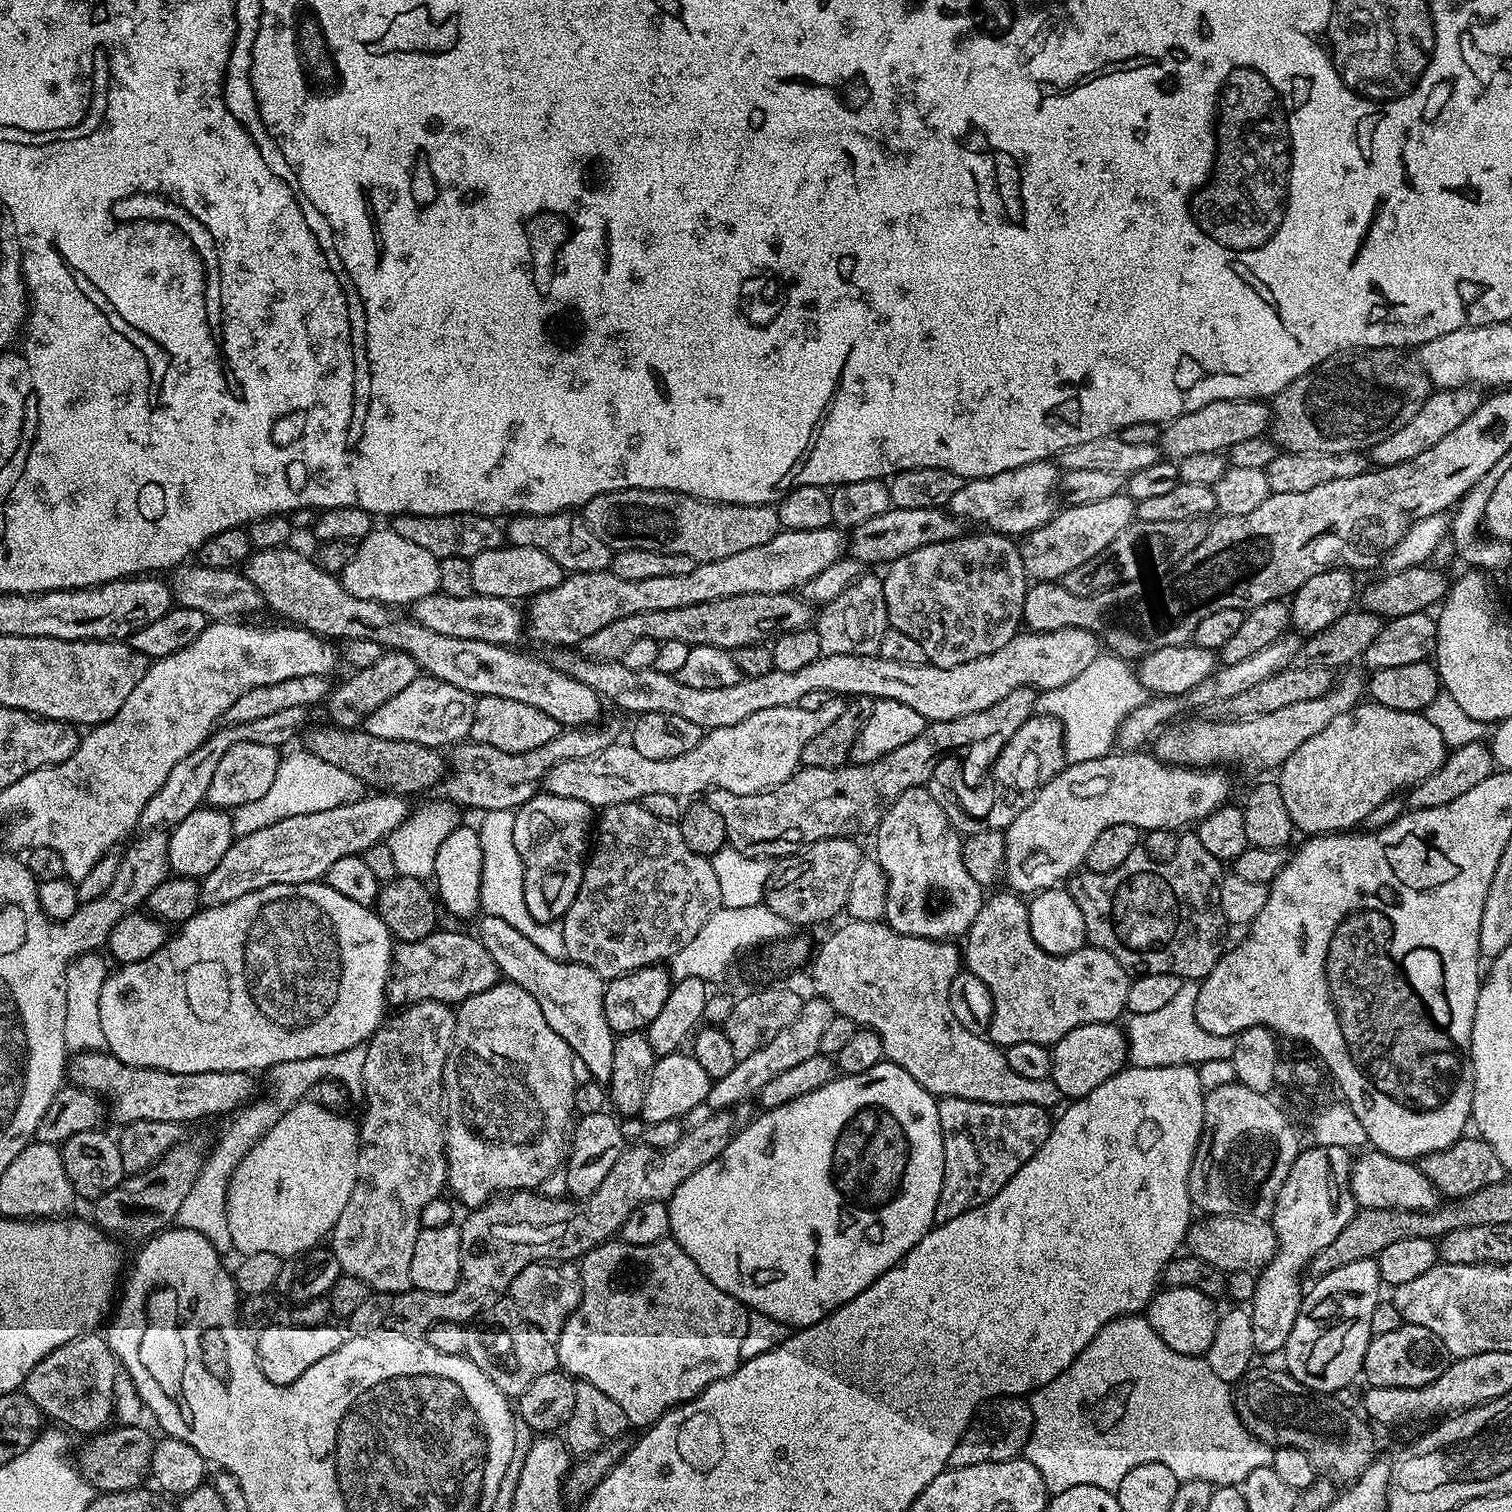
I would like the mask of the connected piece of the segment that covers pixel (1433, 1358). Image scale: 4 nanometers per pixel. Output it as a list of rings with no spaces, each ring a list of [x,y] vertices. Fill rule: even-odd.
[[[1405,1322],[1391,1334],[1373,1336],[1364,1355],[1362,1376],[1374,1388],[1421,1388],[1443,1374],[1449,1363],[1448,1351],[1438,1334],[1430,1334],[1426,1326]]]

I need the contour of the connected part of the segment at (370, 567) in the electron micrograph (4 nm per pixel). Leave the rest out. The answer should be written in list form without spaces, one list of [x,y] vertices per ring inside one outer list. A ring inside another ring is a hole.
[[[377,527],[366,539],[359,541],[350,566],[342,573],[342,583],[354,598],[366,598],[389,606],[410,606],[418,598],[440,591],[440,560],[430,550],[408,542],[387,527]]]

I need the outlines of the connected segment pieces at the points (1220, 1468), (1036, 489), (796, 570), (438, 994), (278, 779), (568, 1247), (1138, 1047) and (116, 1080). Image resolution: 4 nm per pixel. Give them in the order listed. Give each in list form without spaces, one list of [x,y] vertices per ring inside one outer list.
[[[1143,1315],[1122,1316],[1120,1319],[1111,1320],[1106,1326],[1102,1326],[1102,1330],[1098,1330],[1098,1334],[1094,1334],[1090,1343],[1080,1351],[1078,1358],[1065,1372],[1058,1374],[1058,1378],[1054,1378],[1054,1382],[1046,1382],[1046,1386],[1037,1388],[1035,1392],[1031,1393],[1032,1433],[1028,1439],[1028,1445],[1024,1447],[1023,1459],[1028,1460],[1030,1466],[1034,1466],[1034,1470],[1038,1470],[1038,1474],[1042,1474],[1042,1482],[1046,1482],[1052,1496],[1062,1494],[1062,1490],[1070,1490],[1070,1486],[1082,1486],[1083,1484],[1098,1486],[1102,1490],[1115,1493],[1122,1478],[1126,1478],[1126,1474],[1130,1474],[1130,1470],[1134,1470],[1134,1466],[1142,1466],[1146,1462],[1162,1462],[1162,1466],[1168,1467],[1182,1482],[1204,1480],[1213,1486],[1239,1486],[1243,1484],[1246,1474],[1258,1470],[1258,1466],[1272,1467],[1274,1449],[1272,1445],[1262,1443],[1261,1440],[1255,1439],[1251,1432],[1245,1430],[1244,1424],[1236,1412],[1233,1389],[1228,1388],[1231,1388],[1229,1381],[1218,1378],[1218,1374],[1214,1374],[1214,1370],[1210,1370],[1207,1359],[1178,1354],[1174,1350],[1170,1350],[1170,1346],[1166,1346],[1166,1342],[1162,1342],[1162,1338],[1158,1338],[1158,1334],[1154,1334],[1154,1330]]]
[[[1051,459],[1039,460],[1001,474],[967,481],[955,498],[955,507],[964,508],[966,517],[974,522],[985,522],[987,529],[1000,535],[1023,537],[1047,523],[1056,513],[1058,504],[1054,502],[1054,492],[1056,496],[1061,491],[1062,472],[1055,464]]]
[[[833,526],[813,532],[781,530],[766,546],[730,554],[730,558],[697,563],[690,574],[666,574],[663,578],[627,580],[610,570],[602,572],[574,572],[554,590],[531,597],[526,608],[526,622],[530,632],[550,644],[579,646],[590,634],[598,634],[602,626],[610,626],[618,618],[630,614],[646,614],[650,610],[676,610],[678,606],[696,606],[698,602],[714,602],[738,594],[774,594],[803,589],[814,574],[822,574],[826,566],[841,559],[846,552],[846,536]]]
[[[437,930],[418,942],[409,944],[400,942],[395,945],[392,953],[392,974],[388,978],[387,999],[396,1006],[417,1004],[427,1000],[437,1000],[443,1004],[459,1005],[461,1000],[474,994],[482,994],[482,990],[490,990],[501,979],[501,972],[494,959],[490,958],[483,945],[475,935],[467,936],[464,932],[443,932]]]
[[[299,751],[281,759],[278,774],[274,774],[274,782],[270,790],[262,794],[262,798],[231,809],[232,831],[236,836],[254,834],[254,830],[274,826],[274,822],[282,822],[282,818],[294,818],[296,814],[318,814],[318,810],[330,810],[334,806],[364,799],[366,785],[354,774],[348,774],[346,770],[318,758],[312,752]]]
[[[745,1102],[735,1104],[733,1108],[713,1111],[712,1116],[700,1120],[681,1140],[673,1142],[669,1148],[651,1148],[645,1142],[636,1142],[625,1147],[620,1153],[618,1162],[606,1174],[602,1186],[594,1190],[594,1194],[583,1198],[563,1198],[555,1200],[552,1196],[539,1196],[536,1190],[521,1190],[507,1194],[497,1194],[478,1208],[471,1209],[464,1221],[459,1221],[460,1237],[462,1238],[462,1270],[460,1281],[454,1290],[443,1292],[437,1296],[431,1294],[413,1294],[412,1292],[372,1292],[354,1310],[350,1317],[351,1331],[356,1334],[402,1334],[403,1336],[423,1337],[438,1322],[458,1322],[467,1325],[476,1315],[487,1313],[494,1301],[501,1299],[507,1293],[508,1287],[518,1278],[518,1270],[526,1270],[526,1266],[541,1262],[576,1262],[581,1256],[585,1256],[590,1250],[597,1248],[599,1244],[606,1244],[623,1229],[626,1218],[637,1208],[646,1202],[669,1201],[674,1190],[694,1174],[706,1162],[714,1162],[726,1146],[737,1136],[743,1128],[748,1127],[753,1119],[753,1105]]]
[[[1181,983],[1178,994],[1166,1006],[1154,1014],[1129,1015],[1126,1023],[1128,1058],[1135,1067],[1178,1066],[1187,1064],[1199,1066],[1206,1062],[1231,1060],[1234,1054],[1234,1039],[1231,1036],[1210,1034],[1198,1026],[1194,1006],[1198,1002],[1199,983]]]
[[[107,1050],[75,1053],[70,1060],[70,1080],[75,1087],[85,1088],[103,1098],[110,1109],[111,1119],[113,1116],[120,1126],[139,1120],[174,1122],[184,1126],[187,1120],[204,1120],[223,1112],[235,1113],[254,1096],[253,1077],[247,1072],[174,1074],[157,1068],[126,1066]]]

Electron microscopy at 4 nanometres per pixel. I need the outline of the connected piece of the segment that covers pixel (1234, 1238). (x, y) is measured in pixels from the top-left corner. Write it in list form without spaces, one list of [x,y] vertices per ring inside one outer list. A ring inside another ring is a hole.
[[[1210,1216],[1197,1219],[1188,1228],[1186,1248],[1191,1255],[1210,1262],[1222,1273],[1246,1270],[1256,1272],[1276,1257],[1276,1235],[1271,1223],[1243,1216]]]

